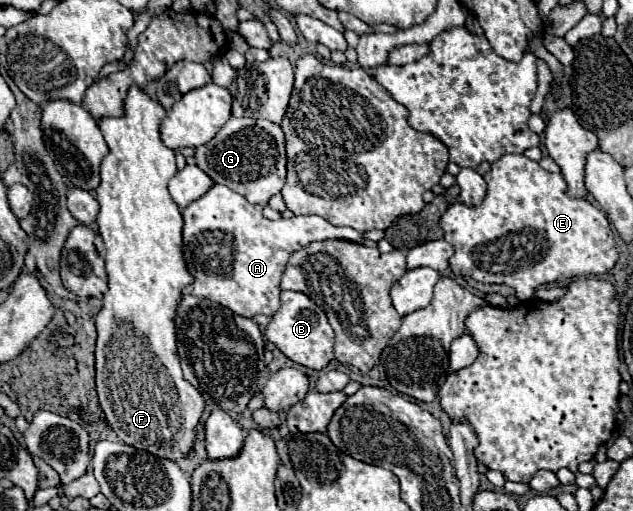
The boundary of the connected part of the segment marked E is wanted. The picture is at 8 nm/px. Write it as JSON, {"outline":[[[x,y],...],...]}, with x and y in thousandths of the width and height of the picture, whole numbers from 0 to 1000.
{"outline":[[[795,303],[779,319],[776,335],[766,339],[766,354],[769,382],[757,401],[719,393],[694,432],[700,468],[719,487],[709,507],[719,542],[744,542],[757,554],[798,554],[817,569],[820,589],[836,589],[852,558],[899,554],[908,542],[949,538],[972,519],[975,487],[956,417],[924,389],[896,386],[896,358],[886,339],[867,339],[829,303]]]}

